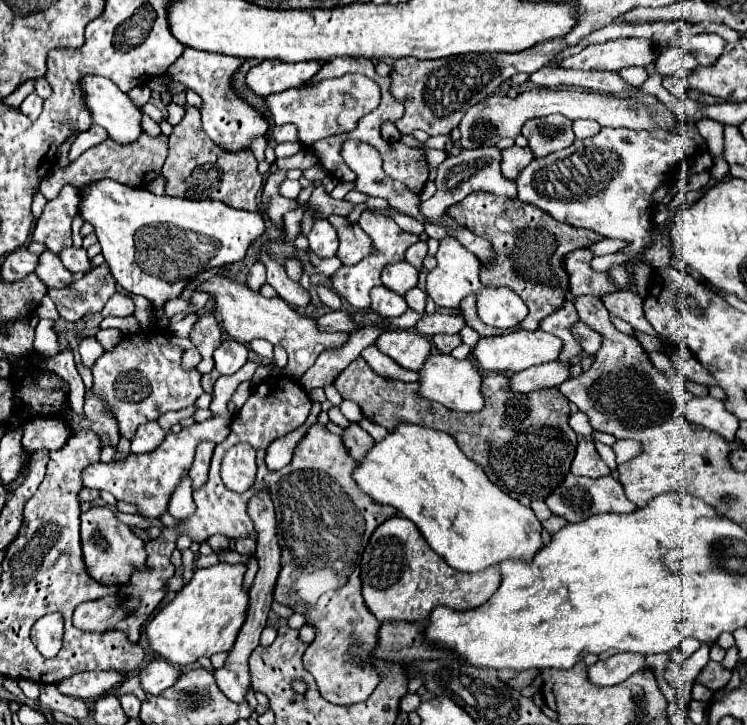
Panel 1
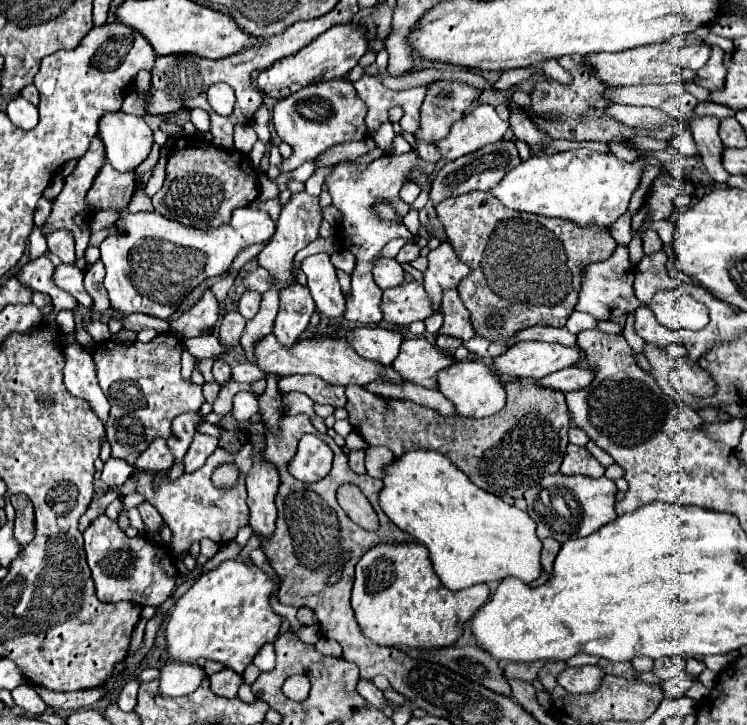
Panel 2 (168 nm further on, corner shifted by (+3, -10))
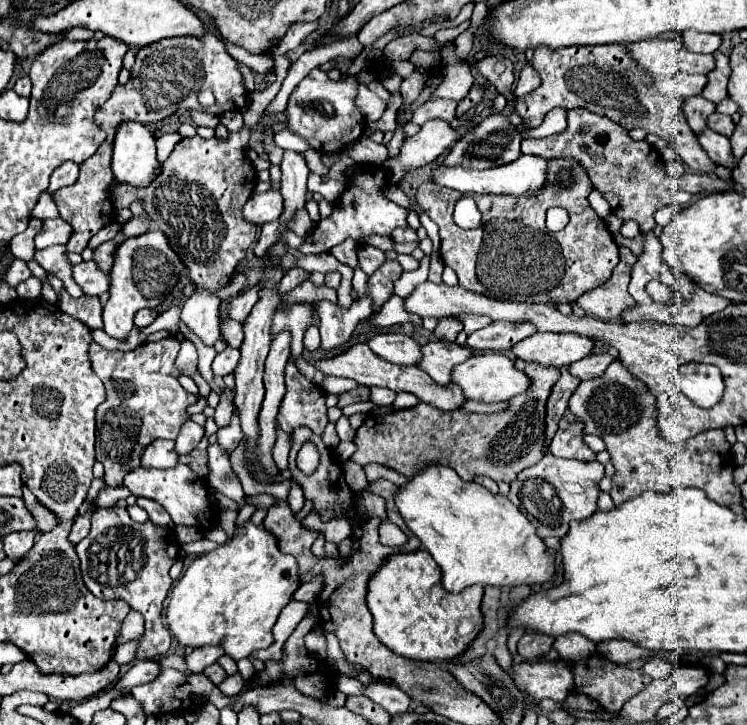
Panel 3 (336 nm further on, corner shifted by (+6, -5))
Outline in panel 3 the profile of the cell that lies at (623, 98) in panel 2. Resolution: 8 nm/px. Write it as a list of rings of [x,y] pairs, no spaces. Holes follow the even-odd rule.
[[[677,74],[673,78],[667,78],[665,82],[657,82],[657,90],[661,90],[661,94],[665,96],[677,96],[677,98],[685,98],[685,96],[693,96],[693,94],[701,94],[701,90],[707,84],[707,76],[695,76],[695,74]]]

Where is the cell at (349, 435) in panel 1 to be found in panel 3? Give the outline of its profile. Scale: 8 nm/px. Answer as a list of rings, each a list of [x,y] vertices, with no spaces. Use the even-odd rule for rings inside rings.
[[[347,460],[347,462],[343,462],[341,470],[343,470],[343,476],[345,476],[345,482],[349,484],[349,488],[351,488],[353,492],[361,492],[361,490],[367,488],[369,482],[367,482],[365,472],[363,472],[361,466],[357,466],[355,462]]]

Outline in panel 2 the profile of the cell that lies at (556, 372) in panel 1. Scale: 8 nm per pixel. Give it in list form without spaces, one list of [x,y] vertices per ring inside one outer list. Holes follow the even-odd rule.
[[[572,365],[572,367],[560,369],[556,373],[550,373],[548,377],[542,377],[538,381],[538,385],[540,387],[546,387],[546,389],[554,389],[554,391],[568,393],[568,391],[576,391],[576,389],[586,387],[592,379],[594,379],[594,375],[592,375],[590,369]]]

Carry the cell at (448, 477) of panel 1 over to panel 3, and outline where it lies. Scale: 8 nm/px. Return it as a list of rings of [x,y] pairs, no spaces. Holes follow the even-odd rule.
[[[425,466],[419,474],[411,478],[407,486],[397,492],[397,508],[411,528],[411,532],[421,540],[423,548],[433,556],[443,574],[443,588],[447,592],[461,592],[467,586],[521,586],[521,584],[543,584],[555,574],[555,562],[547,554],[545,542],[537,536],[535,526],[513,506],[505,496],[491,494],[487,488],[475,482],[463,482],[455,470],[447,466]]]

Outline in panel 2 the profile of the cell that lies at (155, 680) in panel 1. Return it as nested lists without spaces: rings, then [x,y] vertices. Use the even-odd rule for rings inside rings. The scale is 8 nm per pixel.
[[[166,663],[160,669],[160,693],[168,697],[182,697],[196,691],[200,681],[204,679],[204,669],[188,663]]]

